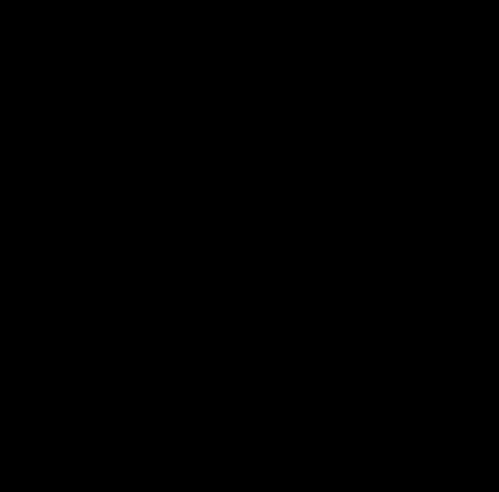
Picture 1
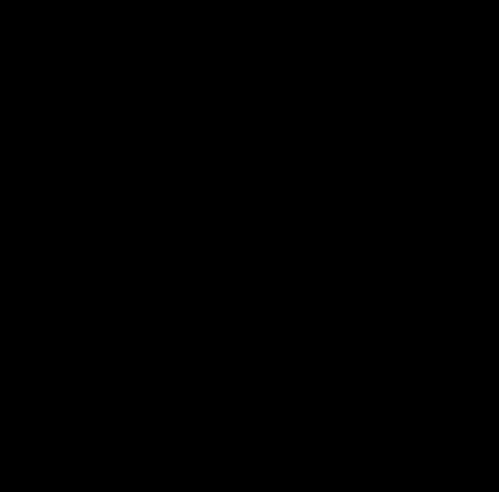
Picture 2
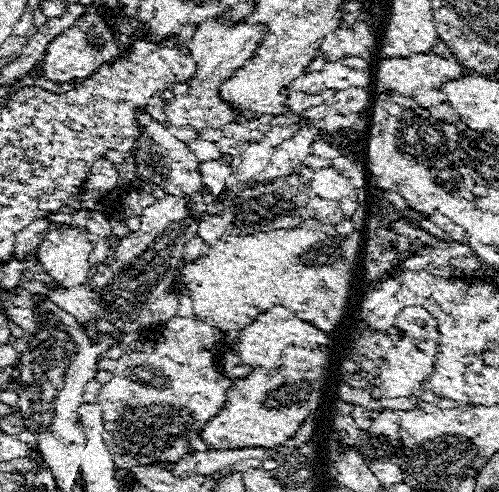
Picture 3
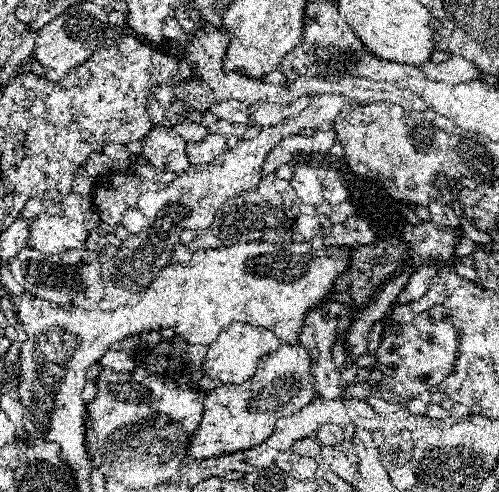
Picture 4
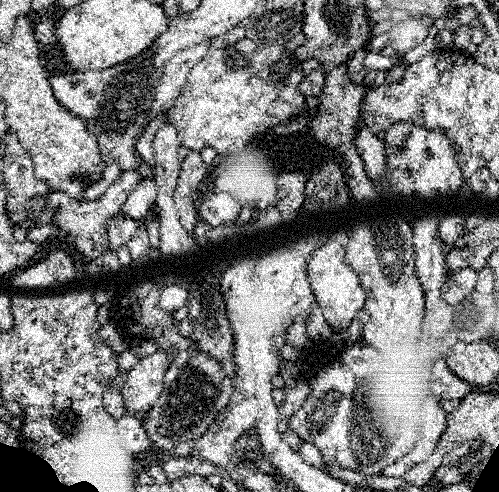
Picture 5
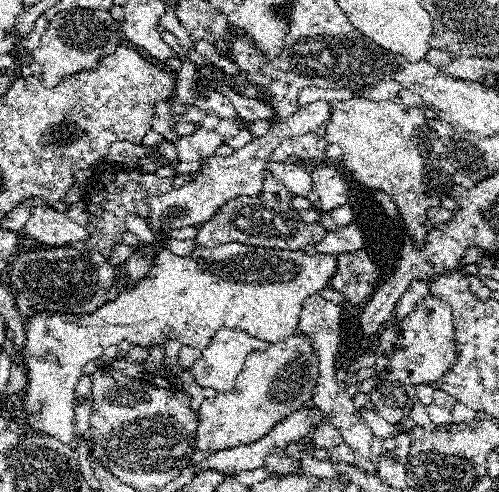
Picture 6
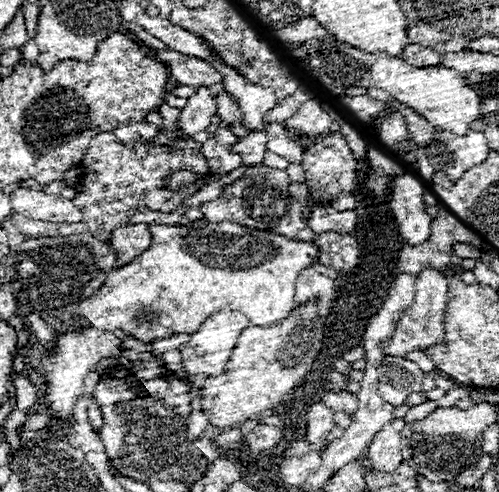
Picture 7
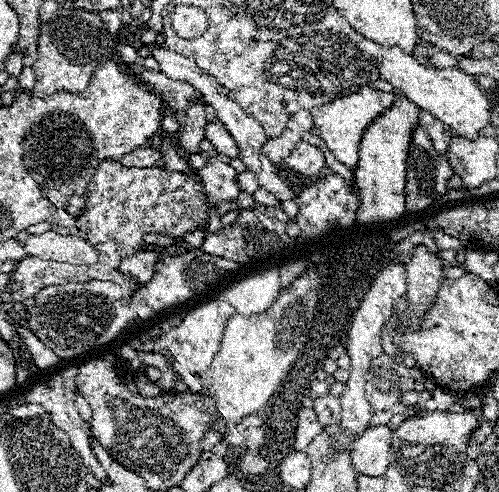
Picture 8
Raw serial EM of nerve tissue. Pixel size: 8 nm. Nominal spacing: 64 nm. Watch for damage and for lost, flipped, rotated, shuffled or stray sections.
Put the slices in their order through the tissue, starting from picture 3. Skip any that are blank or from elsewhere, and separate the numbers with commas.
3, 4, 5, 6, 7, 8

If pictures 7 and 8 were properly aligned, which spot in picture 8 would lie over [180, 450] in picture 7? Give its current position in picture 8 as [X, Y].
[171, 446]

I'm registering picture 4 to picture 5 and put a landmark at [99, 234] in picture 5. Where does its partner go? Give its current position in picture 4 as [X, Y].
[210, 95]

